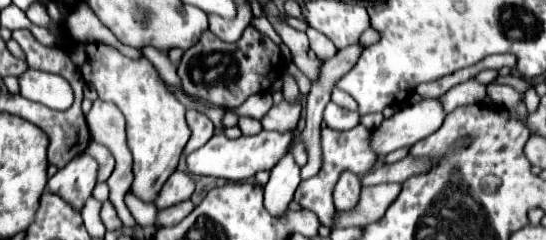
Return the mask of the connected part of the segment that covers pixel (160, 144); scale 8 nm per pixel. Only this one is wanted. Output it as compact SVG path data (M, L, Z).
M28 19L26 21L27 29L33 32L39 42L45 42L45 46L63 46L83 72L83 78L97 86L99 98L113 102L123 112L127 120L127 144L133 154L135 180L131 184L131 192L143 202L155 202L161 186L177 170L181 152L191 136L191 130L185 122L185 106L171 92L167 92L163 80L147 58L131 60L113 46L101 42L77 44L67 40L65 34L51 34L49 30L35 26Z

